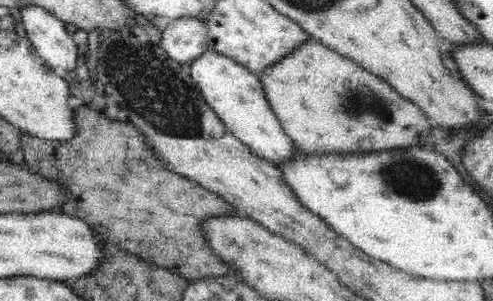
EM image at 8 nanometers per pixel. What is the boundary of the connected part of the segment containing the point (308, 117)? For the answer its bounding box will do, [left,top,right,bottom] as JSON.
[258,38,431,155]

